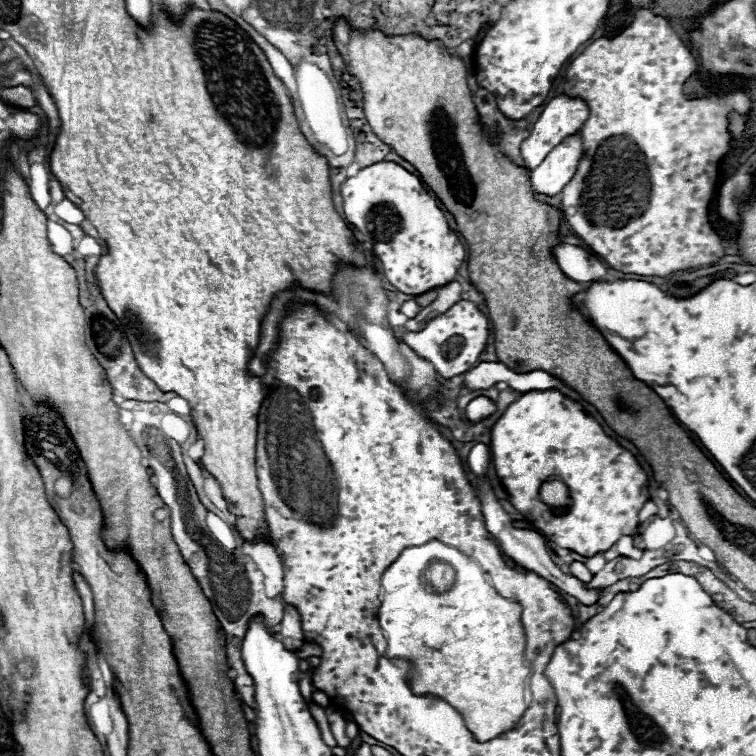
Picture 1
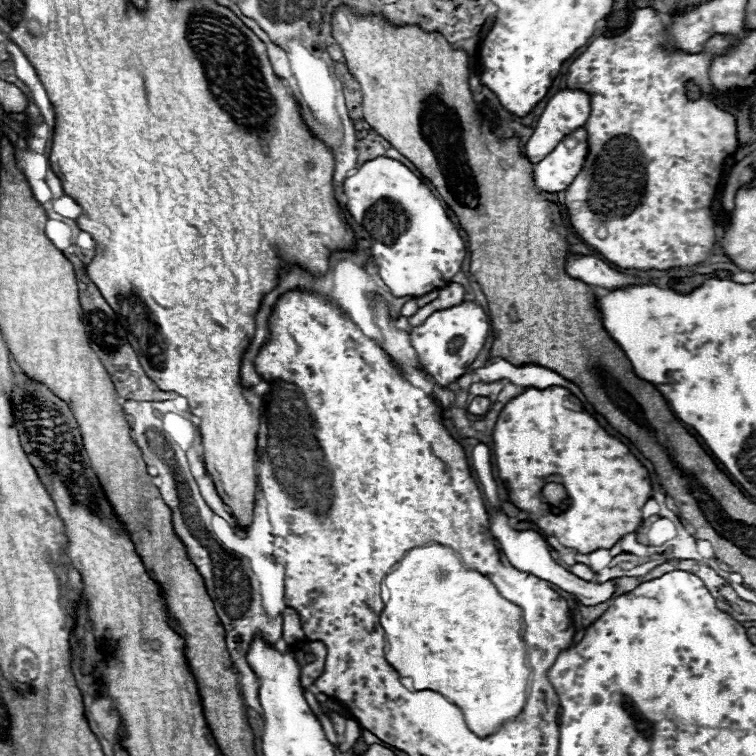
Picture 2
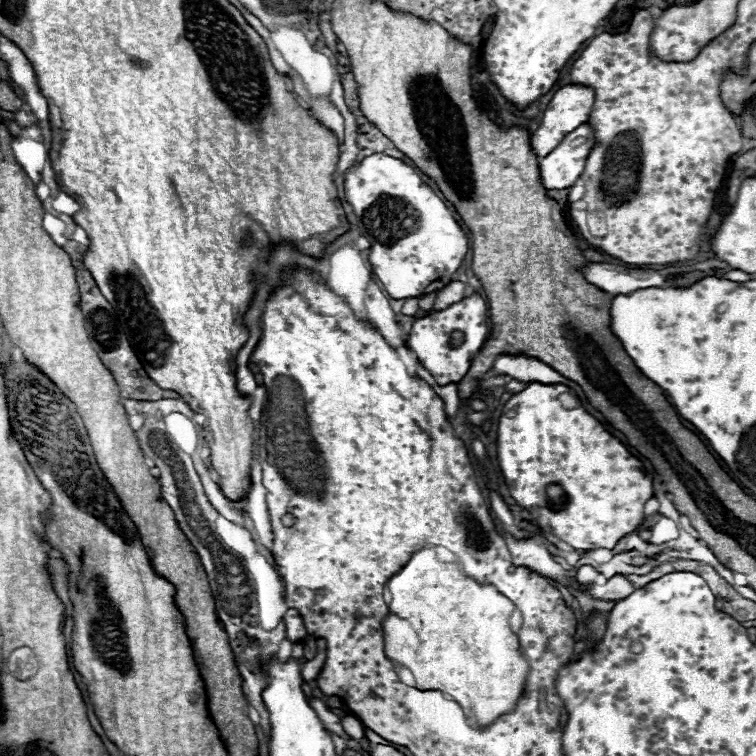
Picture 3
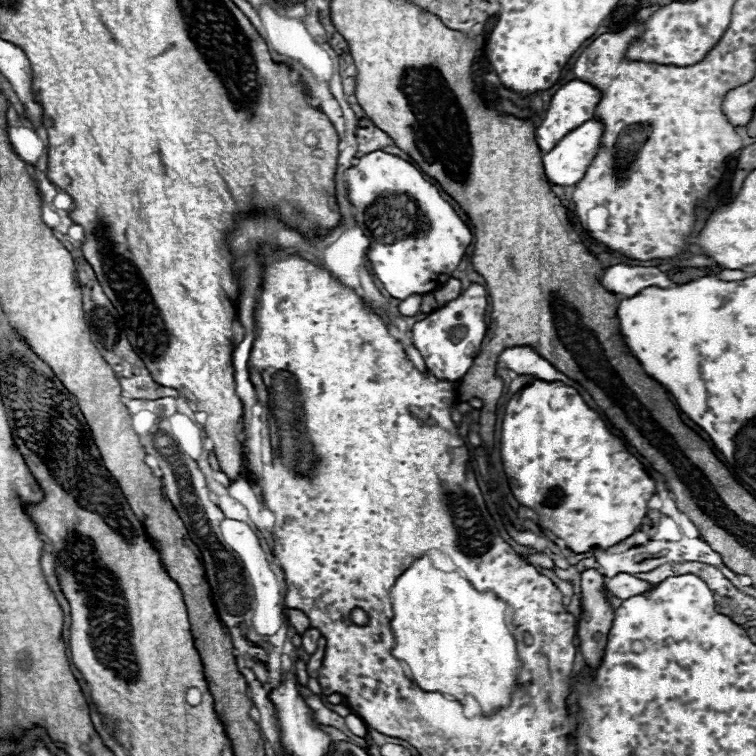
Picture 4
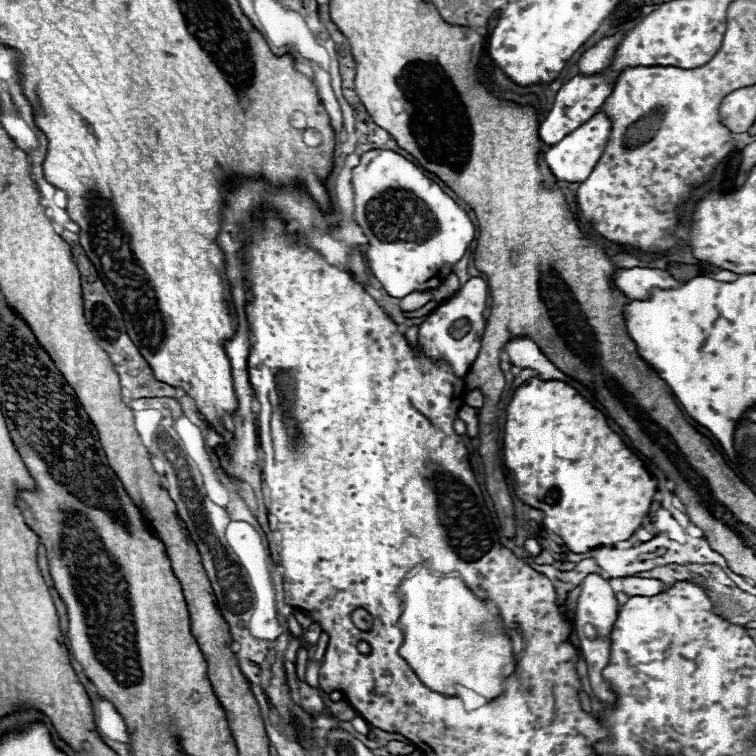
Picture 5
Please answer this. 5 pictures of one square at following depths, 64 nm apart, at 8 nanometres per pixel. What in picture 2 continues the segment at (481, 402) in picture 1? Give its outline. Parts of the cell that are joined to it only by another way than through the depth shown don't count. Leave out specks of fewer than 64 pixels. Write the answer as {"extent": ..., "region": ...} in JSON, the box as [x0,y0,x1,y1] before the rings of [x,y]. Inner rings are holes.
{"extent":[468,396,492,416],"region":[[[476,396],[470,404],[468,404],[468,414],[474,414],[474,416],[482,416],[486,412],[490,412],[492,408],[492,402],[484,396]]]}

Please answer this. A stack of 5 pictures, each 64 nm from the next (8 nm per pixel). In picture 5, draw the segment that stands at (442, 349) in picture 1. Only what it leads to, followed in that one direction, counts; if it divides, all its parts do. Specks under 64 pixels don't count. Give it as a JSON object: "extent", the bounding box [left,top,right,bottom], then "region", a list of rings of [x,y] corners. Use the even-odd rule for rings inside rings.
{"extent":[418,278,488,376],"region":[[[470,278],[450,300],[440,304],[428,314],[428,318],[418,326],[418,344],[424,356],[432,362],[444,360],[452,368],[454,376],[466,376],[472,362],[480,352],[480,340],[484,334],[484,310],[488,298],[488,284],[482,278]]]}

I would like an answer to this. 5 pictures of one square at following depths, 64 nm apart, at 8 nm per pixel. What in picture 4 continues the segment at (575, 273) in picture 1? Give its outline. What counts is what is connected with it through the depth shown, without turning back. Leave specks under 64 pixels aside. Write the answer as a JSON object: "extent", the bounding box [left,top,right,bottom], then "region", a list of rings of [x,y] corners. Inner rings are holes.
{"extent":[600,266,672,296],"region":[[[608,266],[604,268],[604,274],[600,278],[600,284],[608,288],[608,292],[620,294],[620,296],[636,296],[640,290],[648,286],[658,286],[658,288],[668,288],[672,282],[664,272],[658,268],[644,268],[644,266]]]}

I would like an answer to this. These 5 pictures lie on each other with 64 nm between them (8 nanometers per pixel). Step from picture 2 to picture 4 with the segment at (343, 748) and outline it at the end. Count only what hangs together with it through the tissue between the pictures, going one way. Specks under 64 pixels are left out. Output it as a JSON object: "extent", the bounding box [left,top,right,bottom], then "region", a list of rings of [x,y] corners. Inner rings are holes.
{"extent":[345,713,367,737],"region":[[[351,713],[345,718],[345,722],[347,727],[350,729],[350,731],[359,736],[359,737],[365,737],[367,734],[367,727],[364,724],[364,722],[356,716],[356,714]]]}

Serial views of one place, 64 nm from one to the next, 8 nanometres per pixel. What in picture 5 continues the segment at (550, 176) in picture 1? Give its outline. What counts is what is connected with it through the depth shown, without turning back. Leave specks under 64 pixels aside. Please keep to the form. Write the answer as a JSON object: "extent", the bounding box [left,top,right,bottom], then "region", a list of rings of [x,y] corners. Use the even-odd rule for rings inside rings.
{"extent":[544,112,610,182],"region":[[[598,112],[596,116],[592,116],[592,120],[584,122],[580,128],[576,128],[568,136],[564,136],[564,140],[554,144],[544,154],[544,160],[550,168],[550,172],[554,174],[554,178],[560,182],[584,182],[588,178],[588,174],[592,172],[592,168],[596,166],[596,162],[600,160],[602,150],[608,142],[608,136],[610,136],[610,120],[602,112]]]}

